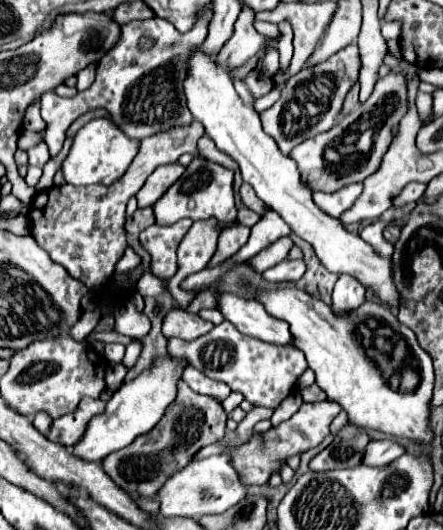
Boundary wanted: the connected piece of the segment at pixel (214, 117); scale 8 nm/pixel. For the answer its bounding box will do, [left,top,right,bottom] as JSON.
[186,49,402,309]

